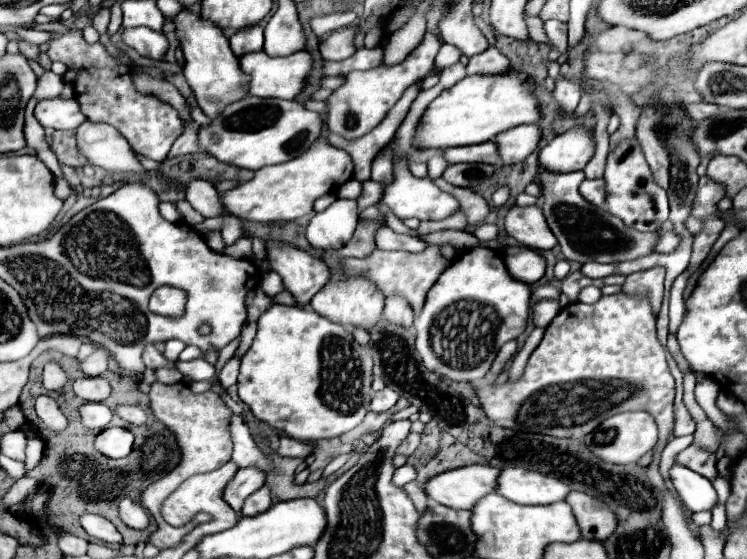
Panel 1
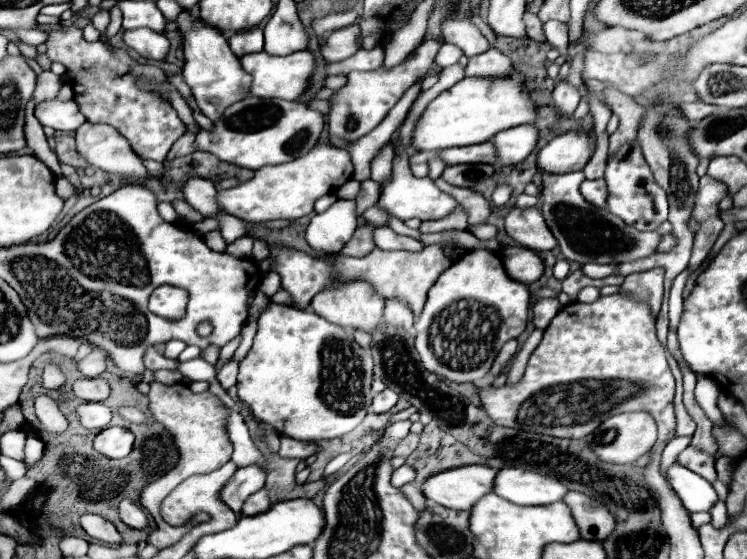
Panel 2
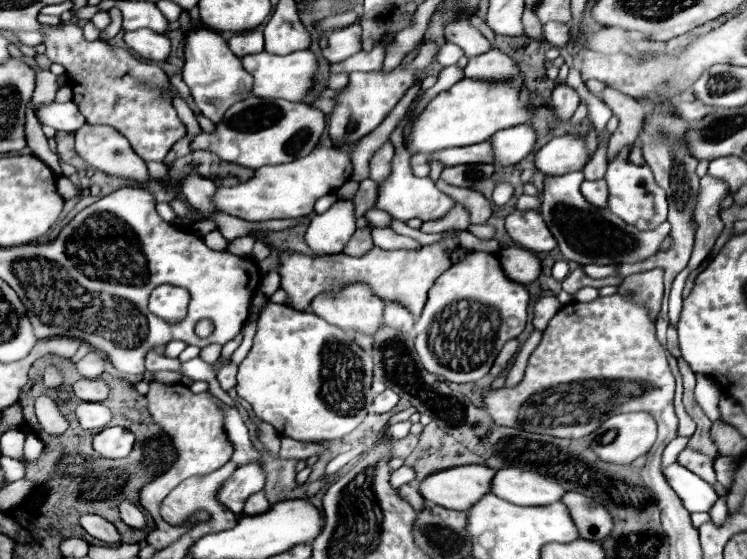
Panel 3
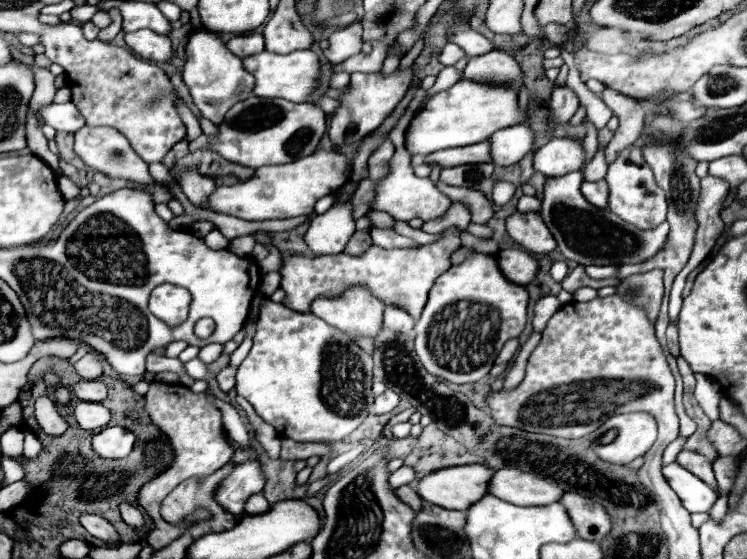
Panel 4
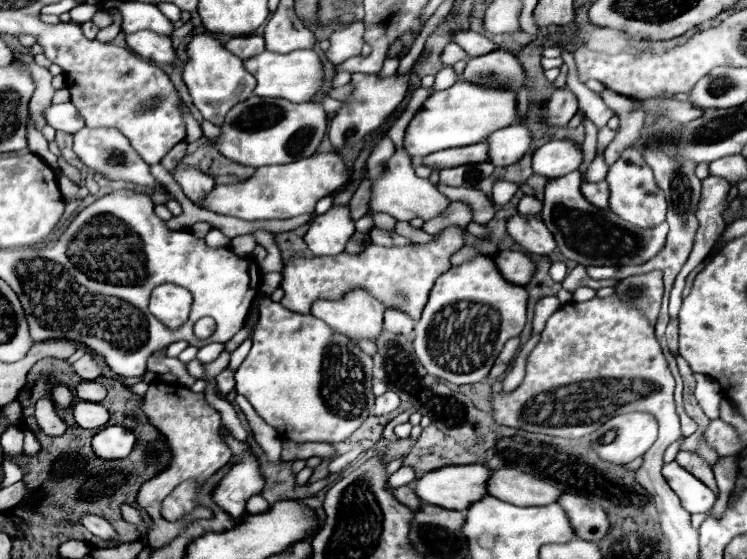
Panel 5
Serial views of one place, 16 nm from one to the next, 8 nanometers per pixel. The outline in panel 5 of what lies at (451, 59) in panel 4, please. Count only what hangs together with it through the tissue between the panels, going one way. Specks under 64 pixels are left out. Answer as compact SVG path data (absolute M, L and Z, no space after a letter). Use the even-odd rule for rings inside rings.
M452 42L442 50L442 56L440 56L440 60L442 60L444 66L452 66L452 64L456 64L462 58L468 58L466 52L458 44L452 44Z

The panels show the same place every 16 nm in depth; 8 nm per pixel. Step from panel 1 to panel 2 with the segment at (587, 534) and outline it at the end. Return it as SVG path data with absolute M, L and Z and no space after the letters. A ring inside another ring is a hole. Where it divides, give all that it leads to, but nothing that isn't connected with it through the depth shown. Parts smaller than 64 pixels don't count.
M568 492L564 502L572 508L572 514L580 528L582 538L602 542L612 534L616 520L602 502L590 498L582 492Z

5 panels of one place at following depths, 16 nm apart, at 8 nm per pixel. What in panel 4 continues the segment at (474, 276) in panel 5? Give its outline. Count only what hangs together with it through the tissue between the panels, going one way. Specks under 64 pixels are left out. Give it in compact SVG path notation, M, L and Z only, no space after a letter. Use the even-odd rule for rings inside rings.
M474 252L436 280L424 312L414 324L416 352L422 366L454 384L484 380L504 342L520 336L524 330L526 308L526 288L510 282L492 254Z

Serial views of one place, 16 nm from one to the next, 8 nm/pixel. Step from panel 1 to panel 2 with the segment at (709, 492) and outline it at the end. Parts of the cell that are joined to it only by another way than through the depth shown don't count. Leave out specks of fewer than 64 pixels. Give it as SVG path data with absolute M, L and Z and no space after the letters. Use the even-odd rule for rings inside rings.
M680 464L670 466L668 478L670 478L676 494L680 496L682 504L690 512L710 510L718 500L716 490L712 488L712 484L708 480L704 480L702 476L698 476L696 472L692 472Z

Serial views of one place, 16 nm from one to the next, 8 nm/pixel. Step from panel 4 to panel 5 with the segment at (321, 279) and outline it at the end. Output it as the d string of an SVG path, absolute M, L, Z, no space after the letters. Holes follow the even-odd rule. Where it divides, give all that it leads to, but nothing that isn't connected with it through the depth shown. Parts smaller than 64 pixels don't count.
M446 228L434 242L406 246L406 248L384 248L370 244L360 256L342 252L340 256L322 258L290 258L282 266L282 288L286 292L282 304L292 312L308 314L310 306L318 298L338 300L352 288L366 288L384 306L400 308L414 320L420 318L428 294L440 274L450 268L450 256L462 248L462 228Z

